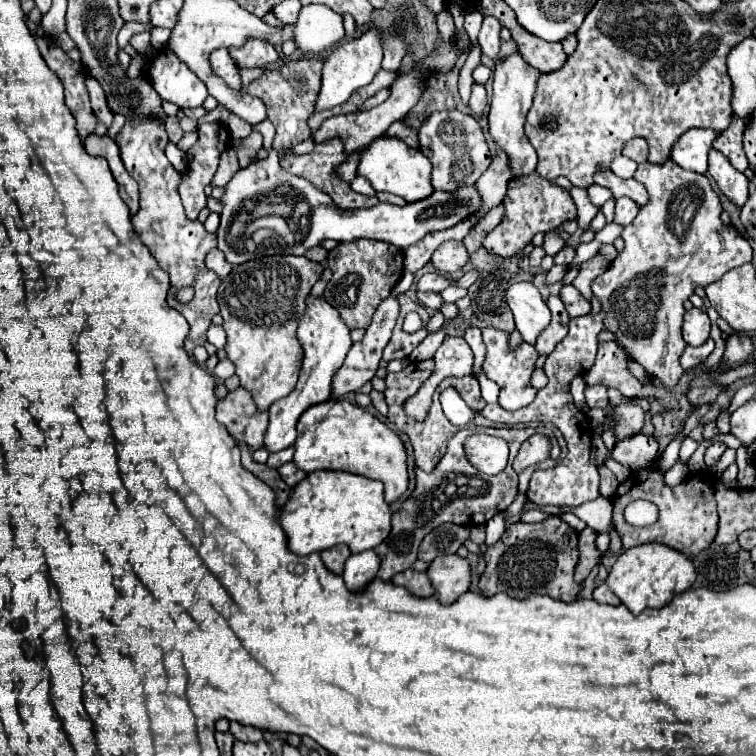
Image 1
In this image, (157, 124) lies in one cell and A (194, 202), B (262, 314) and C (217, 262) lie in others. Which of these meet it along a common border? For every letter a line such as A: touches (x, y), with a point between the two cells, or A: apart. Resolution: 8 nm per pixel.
A: touches (182, 203)
B: touches (216, 296)
C: touches (208, 267)

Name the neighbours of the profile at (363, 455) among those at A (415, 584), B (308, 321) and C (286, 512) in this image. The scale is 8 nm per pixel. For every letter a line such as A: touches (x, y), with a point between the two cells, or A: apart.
A: apart
B: touches (302, 413)
C: touches (356, 474)

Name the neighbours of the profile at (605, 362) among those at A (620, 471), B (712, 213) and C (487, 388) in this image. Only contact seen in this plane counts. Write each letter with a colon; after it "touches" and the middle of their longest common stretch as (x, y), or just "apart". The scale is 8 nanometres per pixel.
A: apart
B: touches (627, 353)
C: apart

